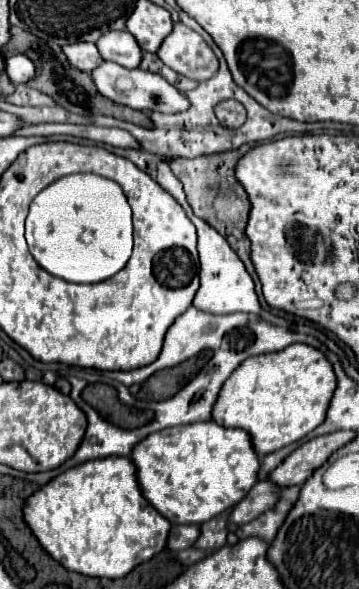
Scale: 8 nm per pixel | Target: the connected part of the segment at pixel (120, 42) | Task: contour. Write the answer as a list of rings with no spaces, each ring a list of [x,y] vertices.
[[[113,30],[103,34],[103,38],[99,38],[97,42],[97,50],[103,60],[117,62],[125,68],[137,68],[143,56],[139,44],[127,30],[121,30],[121,32]]]

